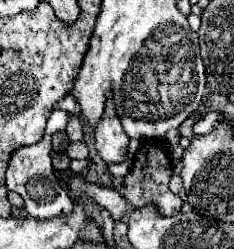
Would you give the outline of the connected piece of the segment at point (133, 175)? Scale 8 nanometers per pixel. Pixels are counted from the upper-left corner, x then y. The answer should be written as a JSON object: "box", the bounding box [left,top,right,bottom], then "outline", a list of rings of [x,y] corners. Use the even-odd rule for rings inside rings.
{"box":[113,140,183,216],"outline":[[[147,140],[143,142],[145,146],[137,152],[133,166],[129,170],[129,174],[125,178],[113,178],[113,186],[115,190],[119,190],[119,194],[135,208],[141,208],[143,204],[155,202],[161,210],[161,214],[165,216],[173,216],[181,210],[183,200],[179,200],[171,190],[169,190],[169,178],[171,178],[171,160],[169,154],[165,150],[165,142],[163,140]]]}

